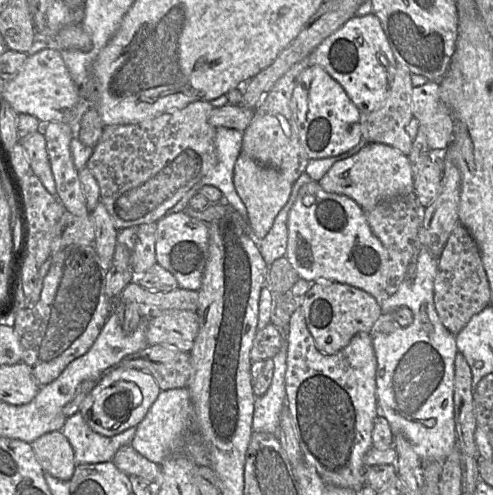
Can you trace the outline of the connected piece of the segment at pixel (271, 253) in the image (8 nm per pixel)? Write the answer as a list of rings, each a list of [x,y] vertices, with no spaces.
[[[303,173],[293,183],[287,203],[275,217],[267,235],[261,239],[259,251],[267,266],[270,266],[276,259],[285,257],[288,240],[287,220],[289,211],[298,196],[300,188],[311,180],[306,173]]]

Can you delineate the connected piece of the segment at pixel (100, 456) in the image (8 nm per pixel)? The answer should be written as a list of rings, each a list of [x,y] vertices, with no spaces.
[[[77,412],[66,419],[61,432],[71,444],[75,461],[80,465],[111,462],[121,447],[131,445],[136,428],[105,437],[92,431]]]

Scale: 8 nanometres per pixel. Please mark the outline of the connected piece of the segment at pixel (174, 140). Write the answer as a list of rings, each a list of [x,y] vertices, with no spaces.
[[[195,101],[185,108],[137,124],[104,126],[101,137],[87,162],[86,168],[98,182],[100,201],[105,206],[115,229],[156,223],[167,215],[196,183],[217,165],[215,132],[209,122],[213,106],[207,101]]]

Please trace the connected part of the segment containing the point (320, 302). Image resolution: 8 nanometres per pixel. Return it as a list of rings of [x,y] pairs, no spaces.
[[[315,282],[302,297],[299,308],[316,348],[327,355],[339,352],[358,333],[371,332],[382,313],[380,302],[372,295],[339,282]]]

